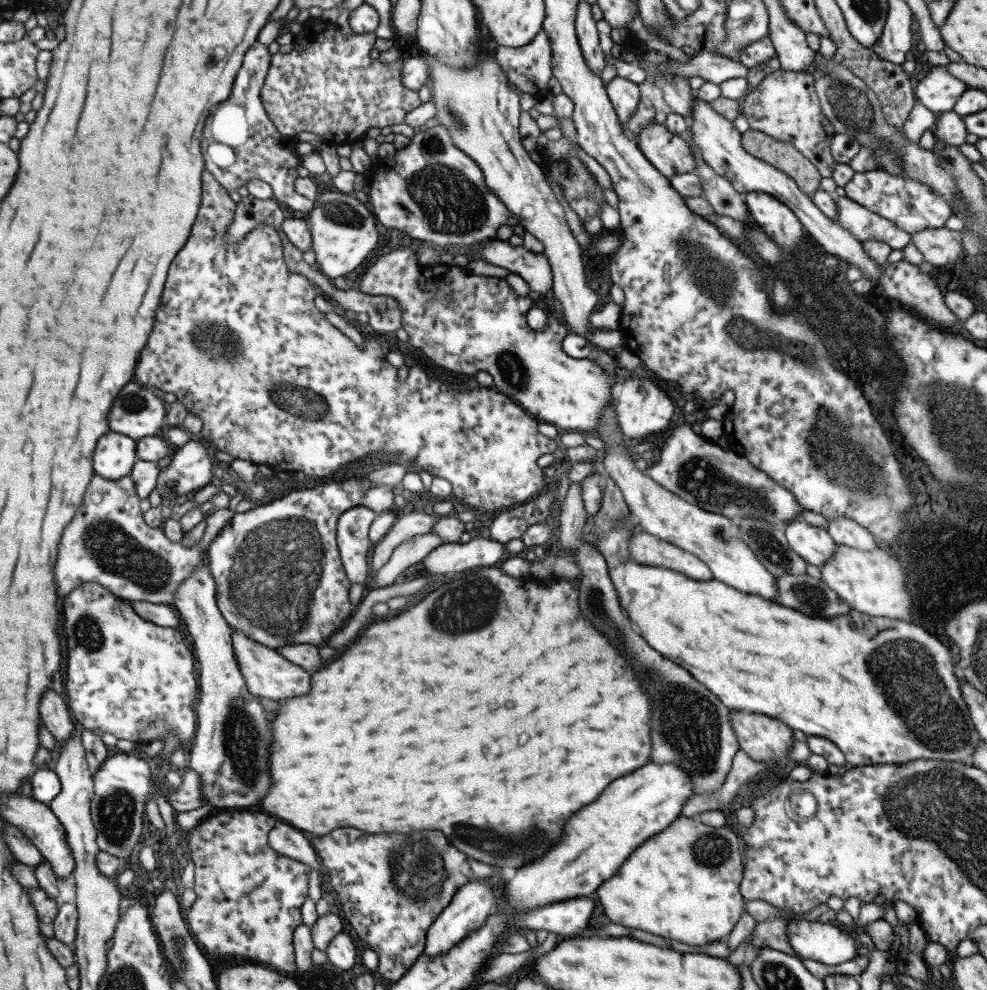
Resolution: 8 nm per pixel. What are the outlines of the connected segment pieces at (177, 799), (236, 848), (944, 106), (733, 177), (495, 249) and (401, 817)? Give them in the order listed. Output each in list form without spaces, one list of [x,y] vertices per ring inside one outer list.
[[[185,768],[180,774],[182,777],[181,787],[173,789],[167,797],[167,801],[171,804],[172,808],[179,813],[194,810],[194,808],[200,808],[207,804],[201,791],[199,774],[188,768]]]
[[[250,810],[216,811],[205,821],[198,822],[191,832],[188,844],[195,866],[194,890],[197,897],[184,915],[193,937],[208,950],[213,964],[222,964],[222,960],[246,960],[278,972],[296,972],[293,932],[302,924],[300,908],[308,896],[311,866],[278,854],[268,840],[268,832],[276,826],[276,820],[266,814],[254,814]]]
[[[944,65],[930,66],[926,77],[918,82],[914,96],[934,114],[944,114],[954,110],[961,94],[969,87],[954,78]]]
[[[694,99],[694,110],[692,110],[692,130],[694,145],[702,153],[702,159],[718,176],[729,180],[741,194],[752,191],[762,191],[771,194],[785,206],[788,206],[792,213],[799,219],[800,224],[805,228],[805,233],[812,238],[815,243],[820,244],[822,249],[836,256],[838,259],[848,261],[849,265],[857,266],[866,276],[872,280],[877,287],[881,277],[881,265],[874,262],[863,251],[863,243],[860,242],[851,232],[842,228],[834,219],[826,217],[816,204],[812,202],[810,195],[802,192],[796,182],[781,170],[774,168],[764,160],[752,156],[744,150],[741,144],[742,134],[734,127],[730,120],[715,112],[710,103],[704,100]]]
[[[498,238],[484,240],[486,246],[473,254],[473,258],[508,269],[510,273],[521,276],[531,290],[546,293],[553,288],[553,272],[546,255],[534,254],[528,250],[512,247],[510,243]]]
[[[480,568],[464,574],[460,580],[444,583],[400,616],[386,622],[368,624],[368,628],[358,636],[358,644],[350,646],[330,666],[324,666],[310,676],[312,688],[308,694],[286,698],[280,706],[276,722],[272,720],[270,724],[274,736],[270,744],[272,788],[268,790],[270,794],[262,800],[262,808],[290,822],[290,826],[296,822],[294,828],[314,836],[324,836],[344,826],[370,834],[410,834],[416,830],[440,830],[460,852],[498,868],[511,866],[518,870],[536,860],[540,854],[548,852],[550,844],[562,836],[562,826],[576,810],[594,802],[614,778],[630,774],[636,770],[636,766],[652,762],[652,728],[649,725],[651,700],[648,700],[638,680],[634,678],[632,668],[628,668],[626,658],[618,656],[608,640],[580,616],[578,594],[574,588],[577,586],[571,580],[542,585],[529,578],[512,578],[502,569]]]

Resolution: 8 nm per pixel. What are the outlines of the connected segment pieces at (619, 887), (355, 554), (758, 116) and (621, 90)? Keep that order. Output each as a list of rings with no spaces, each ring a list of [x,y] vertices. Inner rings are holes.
[[[680,813],[668,828],[651,836],[634,850],[620,872],[595,892],[614,924],[640,928],[684,944],[702,946],[728,936],[738,922],[746,902],[740,894],[744,865],[744,844],[729,826],[711,828]]]
[[[357,506],[338,517],[337,547],[346,576],[352,583],[366,584],[368,556],[372,548],[369,528],[377,515],[368,507]]]
[[[779,69],[772,72],[740,101],[741,114],[748,121],[750,129],[794,146],[816,165],[822,177],[828,178],[837,164],[830,150],[832,138],[836,134],[831,122],[822,113],[814,80],[811,70],[790,72]]]
[[[615,77],[605,86],[609,100],[618,116],[618,122],[625,130],[624,134],[628,138],[636,141],[637,138],[627,130],[628,120],[632,120],[632,114],[636,114],[641,94],[639,85],[626,80],[626,78]]]

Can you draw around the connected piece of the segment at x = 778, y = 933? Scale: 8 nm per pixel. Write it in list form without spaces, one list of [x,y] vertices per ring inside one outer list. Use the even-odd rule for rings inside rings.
[[[786,918],[780,920],[767,919],[764,921],[756,921],[754,930],[747,938],[748,942],[760,948],[760,946],[768,946],[773,949],[781,950],[789,955],[796,956],[795,950],[790,946],[785,933]]]

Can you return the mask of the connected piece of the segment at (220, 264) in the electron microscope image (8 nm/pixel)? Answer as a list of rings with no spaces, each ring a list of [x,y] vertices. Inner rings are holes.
[[[205,170],[201,178],[202,196],[201,206],[191,228],[188,242],[176,254],[168,280],[162,292],[162,302],[156,310],[154,318],[154,330],[148,337],[144,350],[140,352],[140,358],[134,369],[133,380],[146,387],[160,388],[164,392],[176,394],[178,402],[186,408],[192,416],[202,419],[202,430],[199,435],[205,444],[227,452],[230,456],[240,460],[250,460],[256,464],[266,464],[273,470],[279,471],[302,471],[310,476],[328,476],[336,468],[356,458],[368,454],[386,452],[388,456],[397,457],[406,462],[416,463],[422,470],[426,470],[434,477],[445,478],[452,484],[452,497],[464,504],[469,504],[477,509],[477,513],[487,515],[496,510],[505,510],[515,505],[526,503],[547,489],[544,482],[546,473],[538,466],[536,461],[542,454],[556,453],[556,442],[538,431],[536,418],[533,418],[524,407],[504,393],[494,392],[487,387],[478,390],[464,390],[454,392],[452,386],[428,378],[428,374],[414,366],[409,369],[409,375],[404,381],[398,381],[397,368],[389,364],[387,354],[390,352],[386,342],[378,337],[366,339],[366,347],[359,348],[348,336],[344,335],[338,328],[334,327],[314,305],[319,291],[313,283],[305,276],[296,274],[287,269],[286,261],[283,259],[282,235],[270,226],[256,226],[250,233],[244,235],[237,243],[225,241],[225,234],[236,211],[236,203],[230,199],[228,191],[212,176],[209,170]]]

